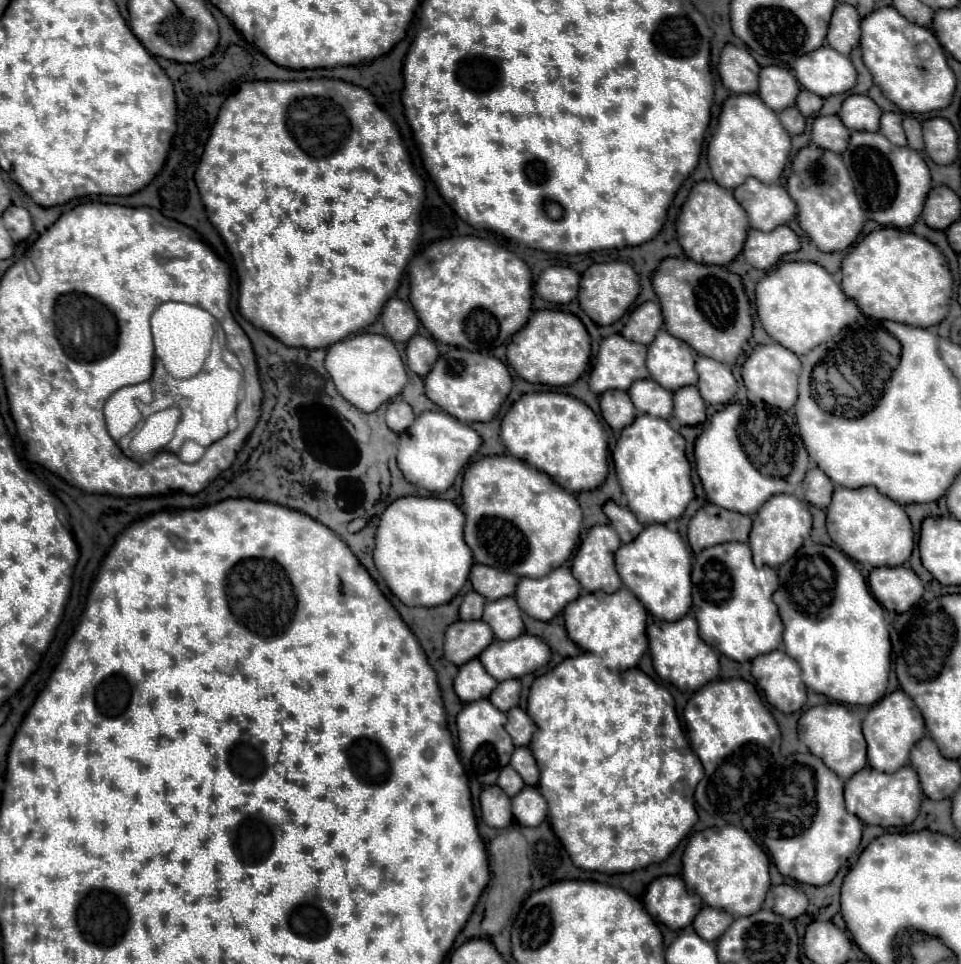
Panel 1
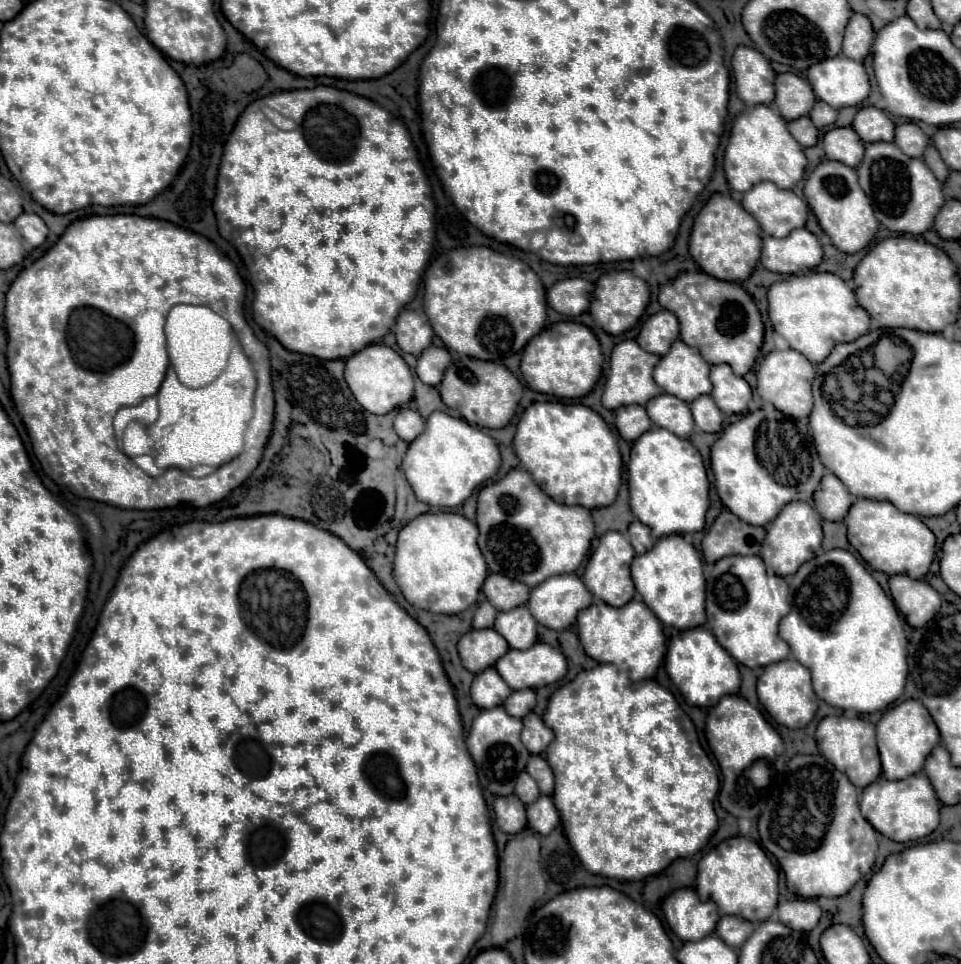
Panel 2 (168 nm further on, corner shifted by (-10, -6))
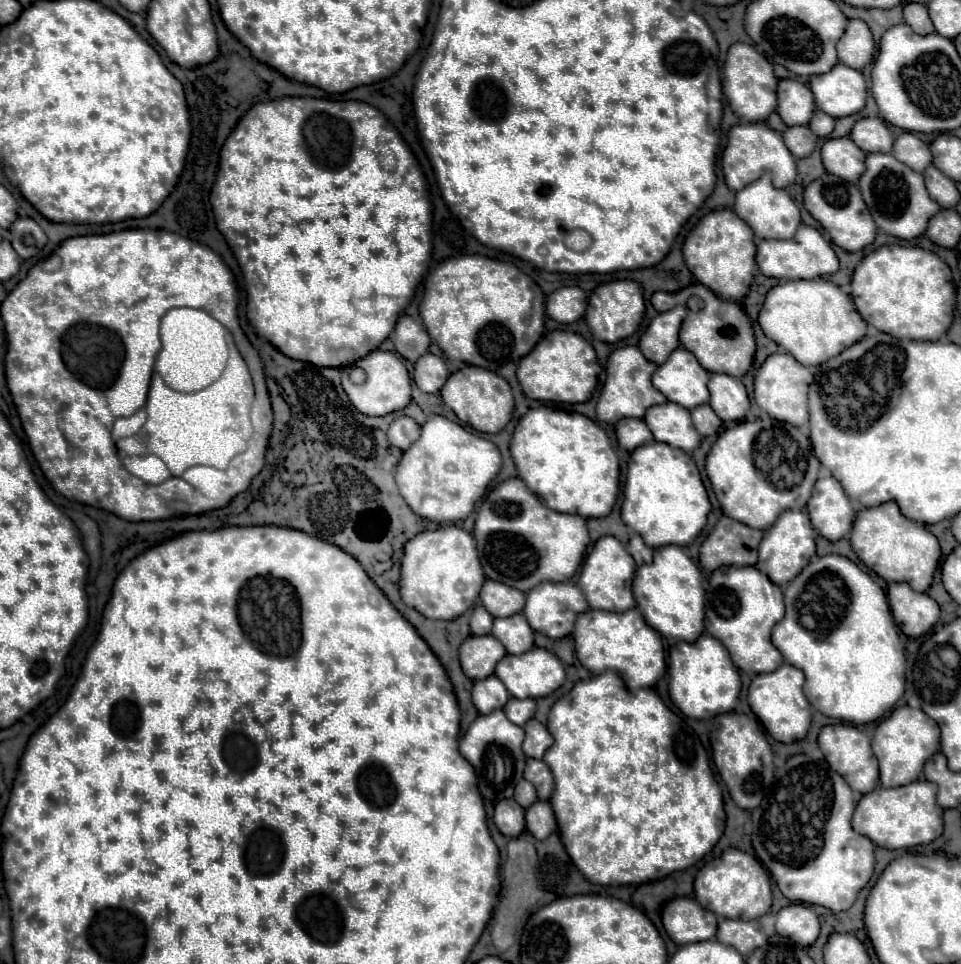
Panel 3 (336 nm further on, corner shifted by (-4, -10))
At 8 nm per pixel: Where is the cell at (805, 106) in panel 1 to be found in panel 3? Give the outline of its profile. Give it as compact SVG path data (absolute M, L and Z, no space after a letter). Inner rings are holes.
M816 109L816 113L812 115L812 121L810 121L810 129L818 135L818 137L828 137L832 131L834 131L834 117L826 115L824 111Z

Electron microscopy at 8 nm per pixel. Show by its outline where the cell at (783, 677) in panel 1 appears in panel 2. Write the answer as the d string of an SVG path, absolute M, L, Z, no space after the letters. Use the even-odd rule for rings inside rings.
M784 659L764 667L762 675L758 677L758 699L764 709L774 717L774 721L786 725L788 729L806 727L818 709L818 699L810 683L810 671L796 659Z

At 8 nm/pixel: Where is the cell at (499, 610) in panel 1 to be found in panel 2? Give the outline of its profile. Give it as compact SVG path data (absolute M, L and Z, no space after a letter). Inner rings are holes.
M526 605L500 611L494 629L508 641L512 649L528 649L536 641L536 621Z

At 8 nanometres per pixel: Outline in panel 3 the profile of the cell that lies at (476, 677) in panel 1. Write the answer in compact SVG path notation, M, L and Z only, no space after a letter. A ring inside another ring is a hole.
M496 675L474 683L472 701L480 713L490 713L494 709L502 709L508 699L510 699L510 695L504 689L504 683Z

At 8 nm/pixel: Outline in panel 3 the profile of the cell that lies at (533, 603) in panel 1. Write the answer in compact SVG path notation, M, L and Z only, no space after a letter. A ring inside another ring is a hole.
M544 583L544 585L536 585L534 589L530 589L526 593L524 617L528 617L528 623L532 625L534 631L540 631L540 633L544 633L546 637L552 637L552 639L562 639L562 637L572 633L576 617L580 613L584 613L586 609L588 609L588 603L584 601L584 595L580 593L580 589L576 585Z

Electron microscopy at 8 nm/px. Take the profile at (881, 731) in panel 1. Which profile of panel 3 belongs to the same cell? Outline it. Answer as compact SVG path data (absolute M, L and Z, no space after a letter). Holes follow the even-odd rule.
M908 705L894 709L892 715L876 727L872 739L872 751L880 763L882 787L908 785L908 781L916 781L922 773L924 763L938 751L938 747L940 727L934 719L930 719L922 709L912 709Z

